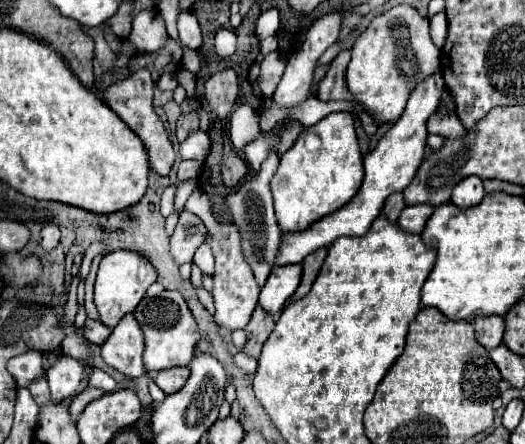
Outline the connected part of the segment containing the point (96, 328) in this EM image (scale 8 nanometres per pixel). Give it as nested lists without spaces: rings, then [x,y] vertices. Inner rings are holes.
[[[87,320],[81,330],[83,330],[83,336],[97,346],[101,346],[109,336],[109,328],[105,324],[101,324],[99,320]]]

